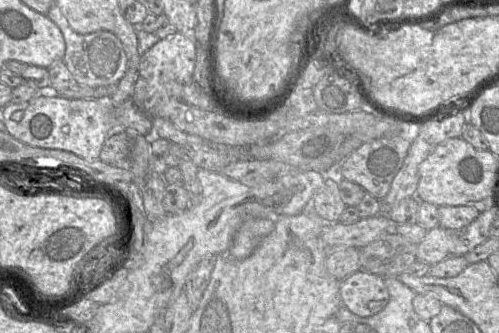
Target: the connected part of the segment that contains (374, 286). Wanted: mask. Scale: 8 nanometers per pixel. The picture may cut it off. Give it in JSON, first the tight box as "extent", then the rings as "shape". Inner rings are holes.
{"extent":[340,269,389,317],"shape":[[[360,269],[341,281],[340,298],[353,314],[370,317],[384,309],[389,293],[383,277]]]}

